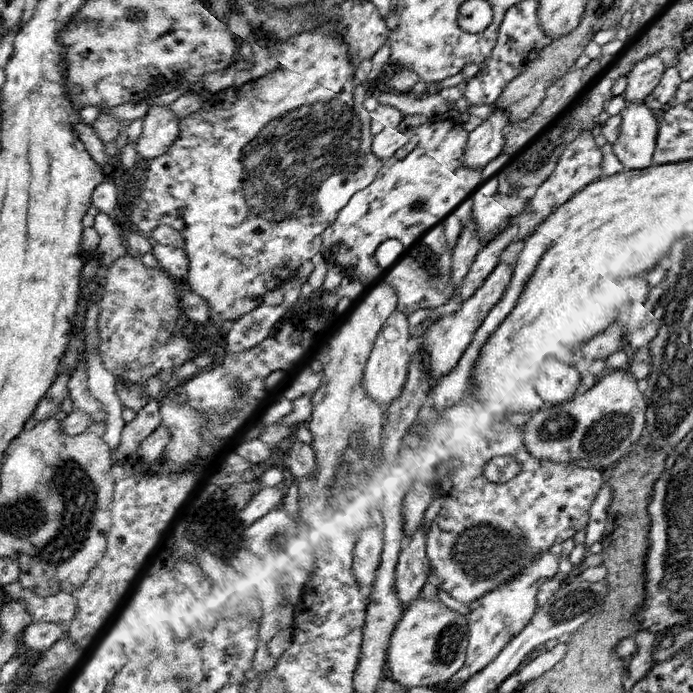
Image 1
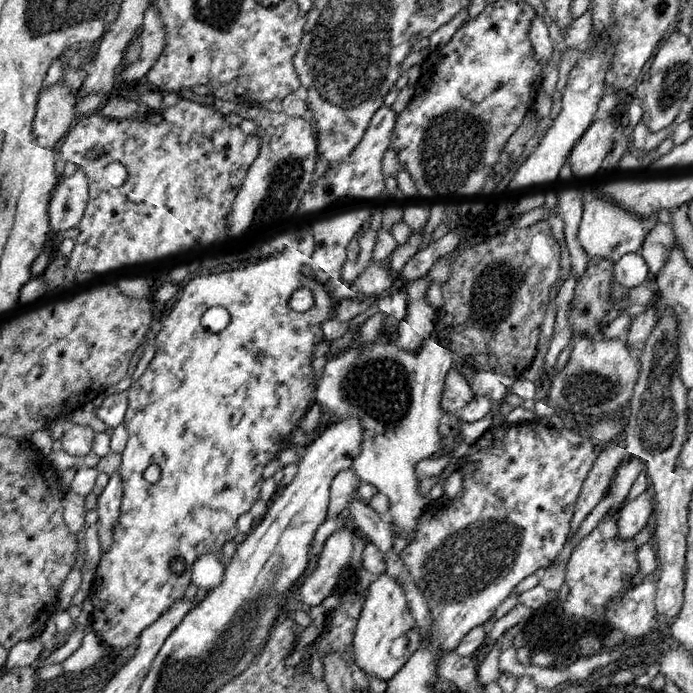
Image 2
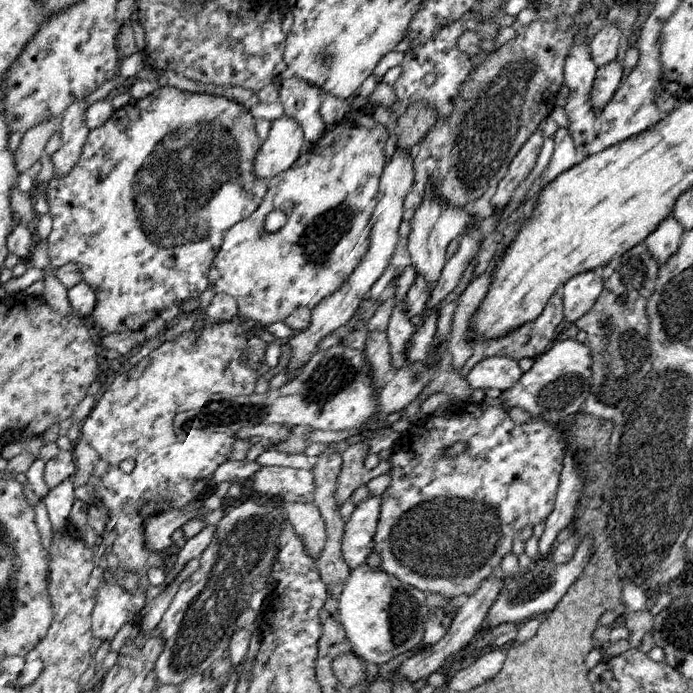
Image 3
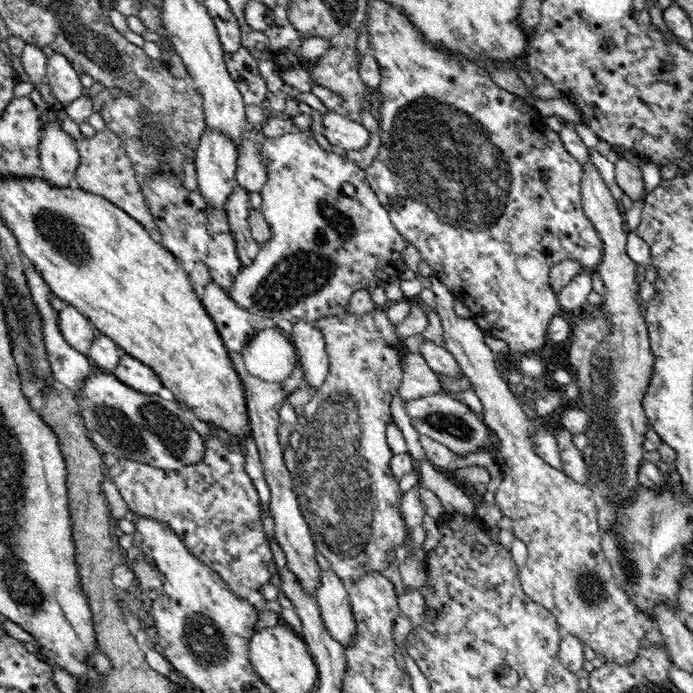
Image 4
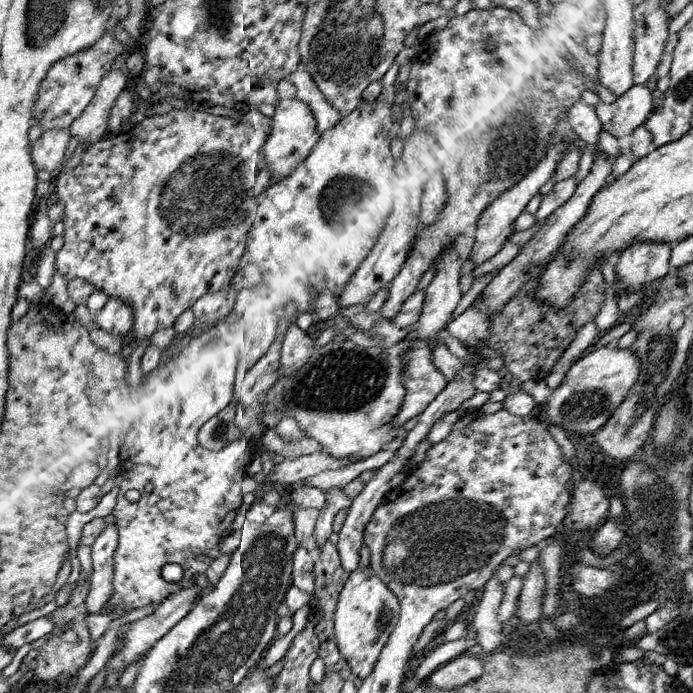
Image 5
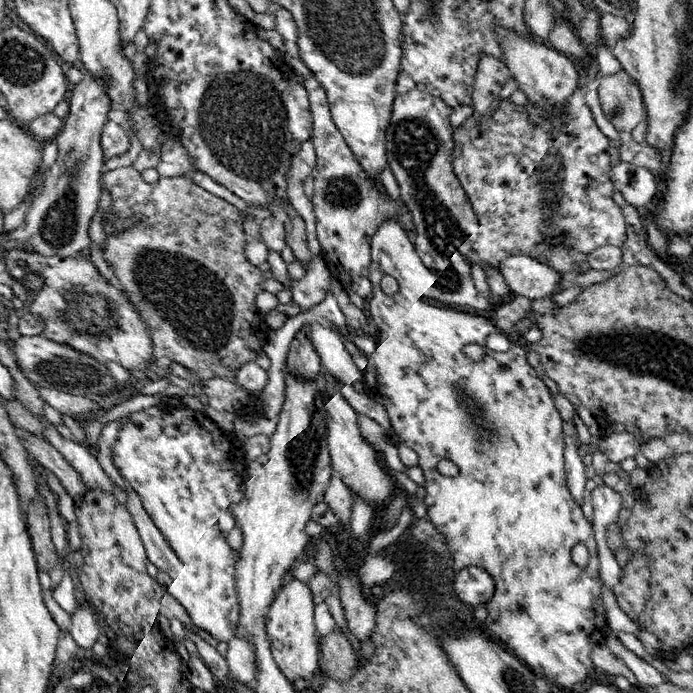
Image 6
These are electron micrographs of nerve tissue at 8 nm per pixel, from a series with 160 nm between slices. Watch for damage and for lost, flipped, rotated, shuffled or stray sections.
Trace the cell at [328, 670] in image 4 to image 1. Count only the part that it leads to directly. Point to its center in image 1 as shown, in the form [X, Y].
[413, 571]

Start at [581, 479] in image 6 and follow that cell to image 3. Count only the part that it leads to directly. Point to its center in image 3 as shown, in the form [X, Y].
[114, 609]

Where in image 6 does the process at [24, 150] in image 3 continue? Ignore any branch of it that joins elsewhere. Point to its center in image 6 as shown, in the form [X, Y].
[618, 96]

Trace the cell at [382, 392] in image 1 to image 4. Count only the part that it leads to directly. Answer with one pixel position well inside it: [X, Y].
[310, 351]

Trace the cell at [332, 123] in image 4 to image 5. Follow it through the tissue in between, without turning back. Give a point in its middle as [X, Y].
[295, 138]

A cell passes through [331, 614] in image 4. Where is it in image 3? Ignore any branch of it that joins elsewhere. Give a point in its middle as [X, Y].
[304, 516]

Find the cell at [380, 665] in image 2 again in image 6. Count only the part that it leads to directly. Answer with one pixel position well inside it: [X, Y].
[288, 619]

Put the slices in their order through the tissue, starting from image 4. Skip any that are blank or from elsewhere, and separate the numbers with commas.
4, 1, 3, 5, 2, 6

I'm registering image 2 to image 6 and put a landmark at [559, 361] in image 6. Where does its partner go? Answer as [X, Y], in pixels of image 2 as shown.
[130, 340]

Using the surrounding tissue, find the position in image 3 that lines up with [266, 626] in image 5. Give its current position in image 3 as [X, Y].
[255, 599]

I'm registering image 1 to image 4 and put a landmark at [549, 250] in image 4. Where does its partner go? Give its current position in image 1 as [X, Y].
[191, 224]

